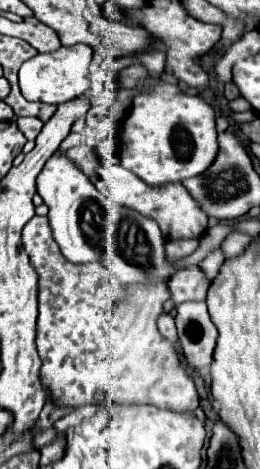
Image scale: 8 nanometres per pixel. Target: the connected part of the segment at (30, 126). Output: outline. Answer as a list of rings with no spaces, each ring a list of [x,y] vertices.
[[[19,118],[17,126],[25,134],[27,140],[35,140],[37,134],[41,132],[41,128],[43,128],[43,122],[39,118]]]

